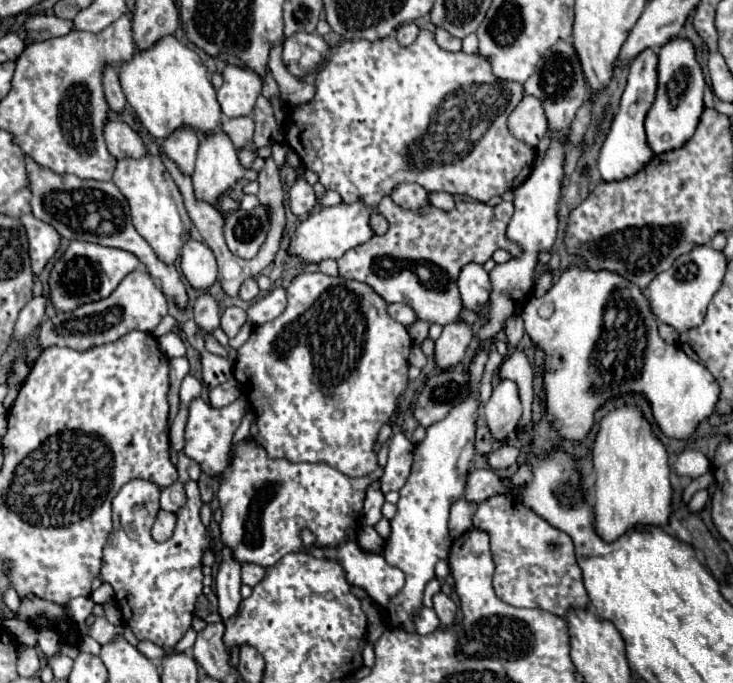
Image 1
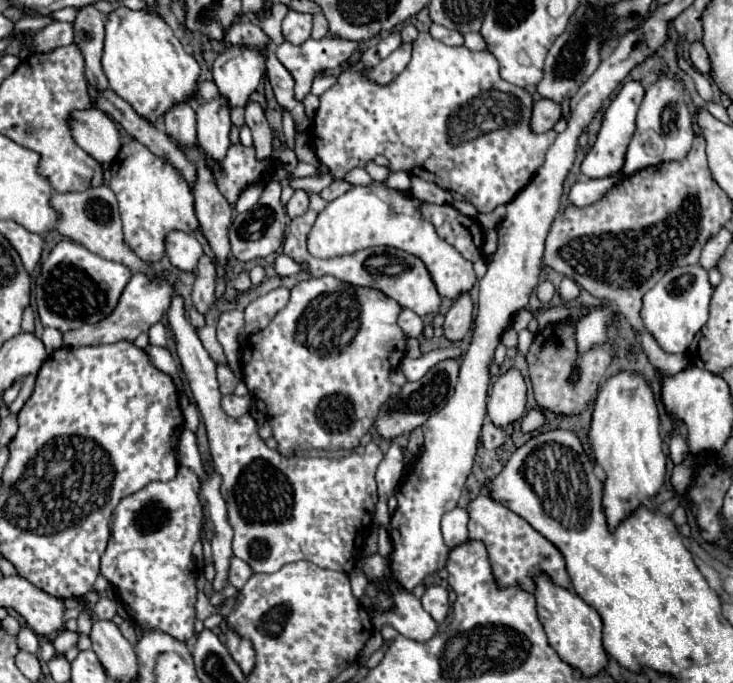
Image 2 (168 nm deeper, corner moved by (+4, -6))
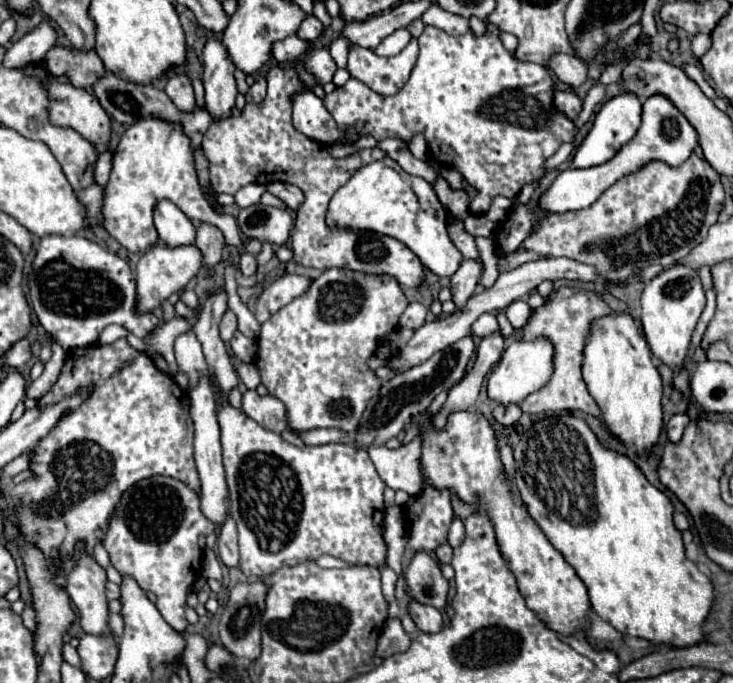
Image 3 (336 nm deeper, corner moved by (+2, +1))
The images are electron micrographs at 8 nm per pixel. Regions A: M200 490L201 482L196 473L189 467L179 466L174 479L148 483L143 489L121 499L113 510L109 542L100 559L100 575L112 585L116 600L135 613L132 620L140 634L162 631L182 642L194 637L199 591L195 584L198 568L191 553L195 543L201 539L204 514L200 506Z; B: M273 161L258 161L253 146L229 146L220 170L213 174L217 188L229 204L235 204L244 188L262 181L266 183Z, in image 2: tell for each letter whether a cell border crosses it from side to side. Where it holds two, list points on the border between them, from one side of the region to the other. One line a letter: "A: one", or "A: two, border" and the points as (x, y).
A: one
B: one

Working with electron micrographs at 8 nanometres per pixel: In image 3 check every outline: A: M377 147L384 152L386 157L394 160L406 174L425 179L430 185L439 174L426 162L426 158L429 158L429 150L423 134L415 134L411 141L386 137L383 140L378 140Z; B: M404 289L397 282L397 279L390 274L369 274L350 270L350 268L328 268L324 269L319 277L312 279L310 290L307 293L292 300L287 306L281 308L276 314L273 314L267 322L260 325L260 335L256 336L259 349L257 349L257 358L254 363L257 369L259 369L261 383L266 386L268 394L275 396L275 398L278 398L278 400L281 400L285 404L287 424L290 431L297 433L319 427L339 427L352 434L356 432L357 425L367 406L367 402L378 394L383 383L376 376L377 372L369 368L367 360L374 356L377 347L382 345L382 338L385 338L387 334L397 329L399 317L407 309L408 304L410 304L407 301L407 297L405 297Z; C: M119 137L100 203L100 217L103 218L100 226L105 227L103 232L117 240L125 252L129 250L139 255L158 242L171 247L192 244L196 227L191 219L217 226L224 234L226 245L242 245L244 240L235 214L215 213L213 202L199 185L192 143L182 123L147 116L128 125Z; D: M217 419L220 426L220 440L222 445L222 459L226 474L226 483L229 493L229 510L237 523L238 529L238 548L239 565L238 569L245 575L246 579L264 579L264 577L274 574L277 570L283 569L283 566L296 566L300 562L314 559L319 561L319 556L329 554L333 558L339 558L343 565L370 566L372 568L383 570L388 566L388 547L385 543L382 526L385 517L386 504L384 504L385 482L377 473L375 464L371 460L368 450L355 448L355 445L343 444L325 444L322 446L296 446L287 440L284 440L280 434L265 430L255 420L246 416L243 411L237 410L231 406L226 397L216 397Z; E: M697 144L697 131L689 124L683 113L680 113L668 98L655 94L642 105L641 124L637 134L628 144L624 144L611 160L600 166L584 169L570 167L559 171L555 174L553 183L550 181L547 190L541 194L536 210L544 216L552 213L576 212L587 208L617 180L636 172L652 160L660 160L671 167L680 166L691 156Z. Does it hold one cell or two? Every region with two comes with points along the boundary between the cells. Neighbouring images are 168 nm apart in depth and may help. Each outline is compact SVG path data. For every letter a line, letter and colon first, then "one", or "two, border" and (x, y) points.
A: two, border (410, 141), (409, 149), (418, 158), (425, 159)
B: one
C: two, border (190, 219), (170, 199), (161, 198), (152, 208), (152, 220), (160, 241)
D: one
E: one

